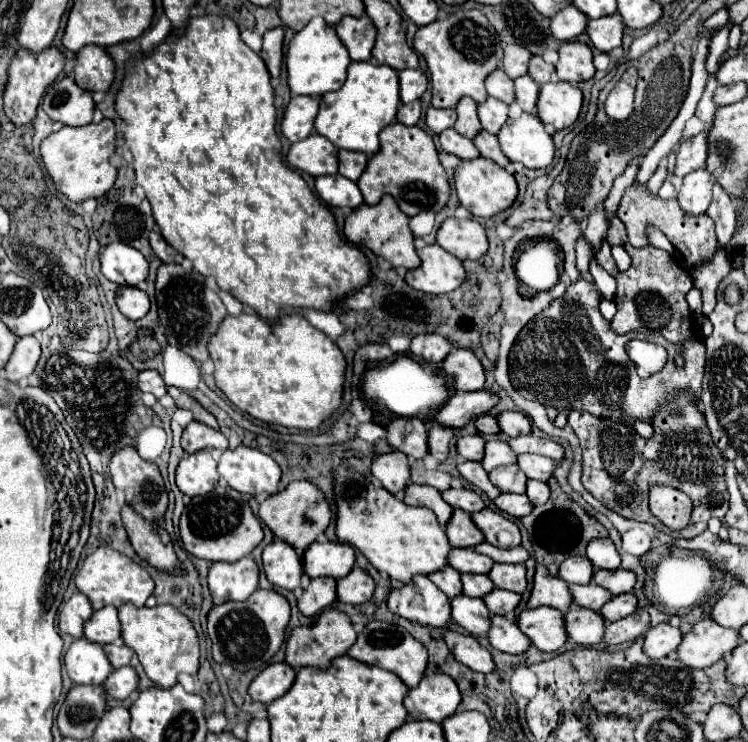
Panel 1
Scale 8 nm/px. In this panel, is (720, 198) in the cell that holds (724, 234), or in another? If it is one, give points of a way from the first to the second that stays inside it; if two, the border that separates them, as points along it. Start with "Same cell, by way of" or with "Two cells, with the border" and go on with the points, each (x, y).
Same cell, by way of (727, 232)

